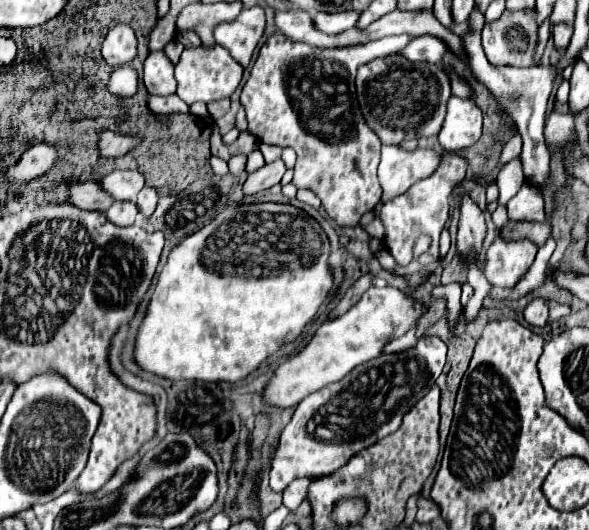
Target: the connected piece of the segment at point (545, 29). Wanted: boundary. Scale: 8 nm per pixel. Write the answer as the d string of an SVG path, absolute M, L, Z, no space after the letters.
M545 18L543 24L539 26L539 48L537 48L537 54L535 54L535 64L541 60L541 54L543 54L543 48L545 48L545 42L549 38L549 34L551 34L551 20Z

